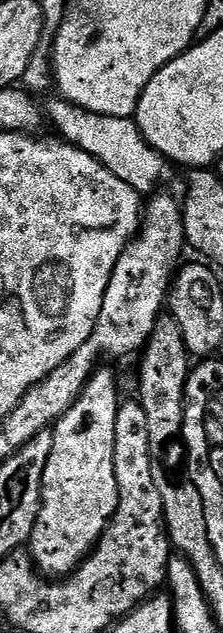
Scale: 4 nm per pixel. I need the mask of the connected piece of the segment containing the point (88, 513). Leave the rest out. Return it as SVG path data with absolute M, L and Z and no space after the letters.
M100 368L53 427L53 452L49 452L43 477L43 503L29 543L35 568L44 576L72 574L94 550L115 514L119 503L115 433L120 405L114 372Z

